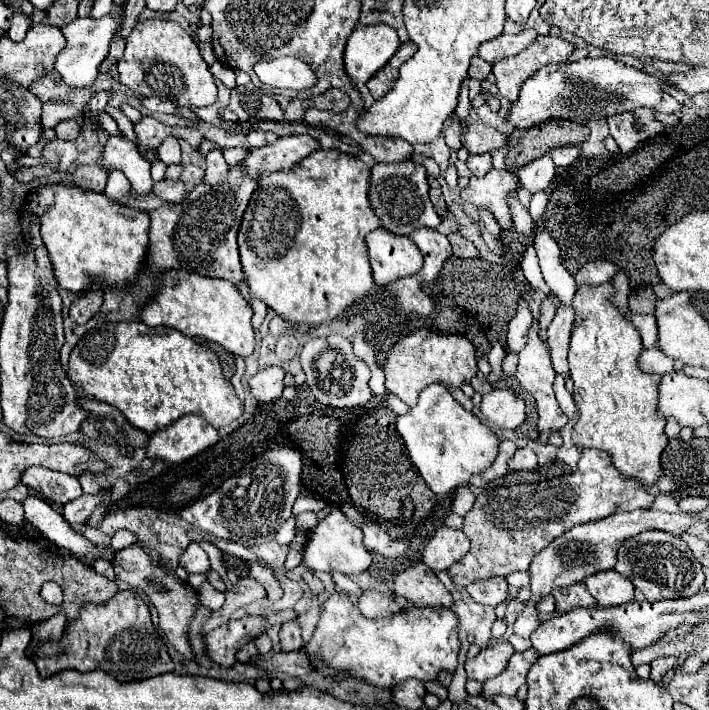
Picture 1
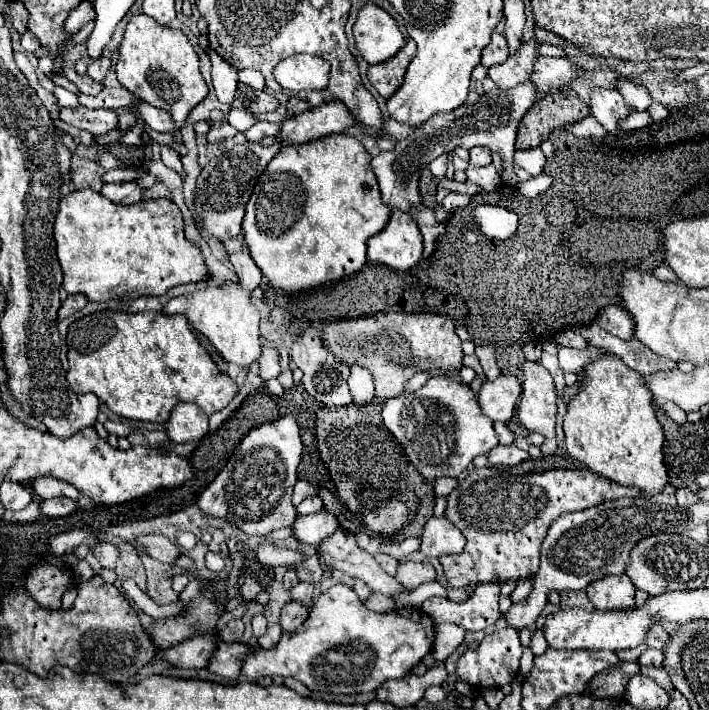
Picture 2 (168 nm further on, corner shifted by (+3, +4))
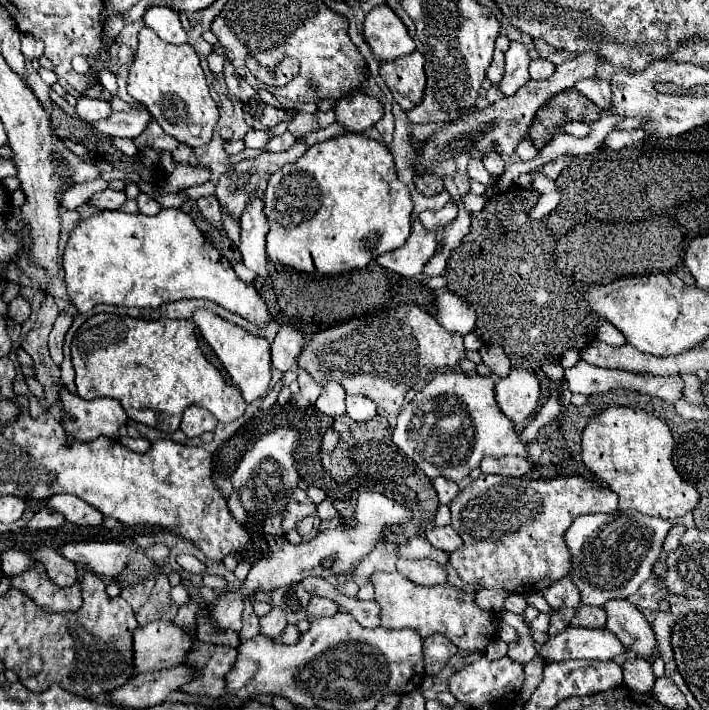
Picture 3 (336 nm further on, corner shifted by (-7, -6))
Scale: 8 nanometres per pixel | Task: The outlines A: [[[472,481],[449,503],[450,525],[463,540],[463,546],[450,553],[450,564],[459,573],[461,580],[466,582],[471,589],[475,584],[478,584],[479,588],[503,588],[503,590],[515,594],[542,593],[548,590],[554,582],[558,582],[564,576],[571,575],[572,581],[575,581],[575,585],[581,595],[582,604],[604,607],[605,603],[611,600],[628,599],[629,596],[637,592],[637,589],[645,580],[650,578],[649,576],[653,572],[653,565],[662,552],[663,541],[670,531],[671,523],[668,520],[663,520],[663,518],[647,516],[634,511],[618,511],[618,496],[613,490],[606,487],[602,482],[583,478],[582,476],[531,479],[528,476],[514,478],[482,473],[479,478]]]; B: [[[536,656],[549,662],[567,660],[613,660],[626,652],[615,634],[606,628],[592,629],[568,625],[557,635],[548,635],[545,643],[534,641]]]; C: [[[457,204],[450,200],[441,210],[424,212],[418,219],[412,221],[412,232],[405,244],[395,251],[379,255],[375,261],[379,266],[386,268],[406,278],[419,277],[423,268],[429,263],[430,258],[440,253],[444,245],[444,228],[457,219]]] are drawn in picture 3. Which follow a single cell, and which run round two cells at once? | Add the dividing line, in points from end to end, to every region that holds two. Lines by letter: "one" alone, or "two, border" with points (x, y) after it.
A: two, border (618, 511), (585, 513), (570, 524), (563, 534), (571, 554), (568, 574)
B: one
C: two, border (418, 218), (435, 235), (436, 252)

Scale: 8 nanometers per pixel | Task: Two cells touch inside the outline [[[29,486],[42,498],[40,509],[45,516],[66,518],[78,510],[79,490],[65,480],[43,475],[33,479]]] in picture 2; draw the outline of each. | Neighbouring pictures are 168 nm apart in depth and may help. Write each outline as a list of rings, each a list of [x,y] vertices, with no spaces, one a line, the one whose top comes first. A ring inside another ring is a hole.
[[[37,476],[29,484],[34,490],[36,496],[45,500],[50,500],[52,498],[66,497],[66,499],[78,500],[79,490],[73,487],[73,484],[65,482],[65,480],[60,480],[53,476]]]
[[[66,497],[52,498],[50,500],[42,499],[40,503],[42,514],[51,518],[66,518],[75,510],[78,510],[79,507],[76,500],[66,499]]]

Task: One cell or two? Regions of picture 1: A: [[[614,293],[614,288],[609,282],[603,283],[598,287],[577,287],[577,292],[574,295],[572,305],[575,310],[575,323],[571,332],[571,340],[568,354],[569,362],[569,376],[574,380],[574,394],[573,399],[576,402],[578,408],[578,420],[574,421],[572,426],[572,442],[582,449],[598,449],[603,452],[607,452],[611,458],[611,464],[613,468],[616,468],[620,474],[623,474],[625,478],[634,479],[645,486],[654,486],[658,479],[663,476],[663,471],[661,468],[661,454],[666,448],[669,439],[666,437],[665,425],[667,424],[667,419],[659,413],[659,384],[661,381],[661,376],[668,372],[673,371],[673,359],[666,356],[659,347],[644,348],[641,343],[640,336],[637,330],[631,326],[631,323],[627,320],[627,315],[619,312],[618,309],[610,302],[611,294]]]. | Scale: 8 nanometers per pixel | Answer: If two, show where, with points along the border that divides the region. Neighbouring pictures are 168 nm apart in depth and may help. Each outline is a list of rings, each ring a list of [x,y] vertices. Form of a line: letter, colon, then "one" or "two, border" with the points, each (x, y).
A: two, border (644, 348), (637, 356), (637, 365), (646, 373), (656, 373), (660, 377)

